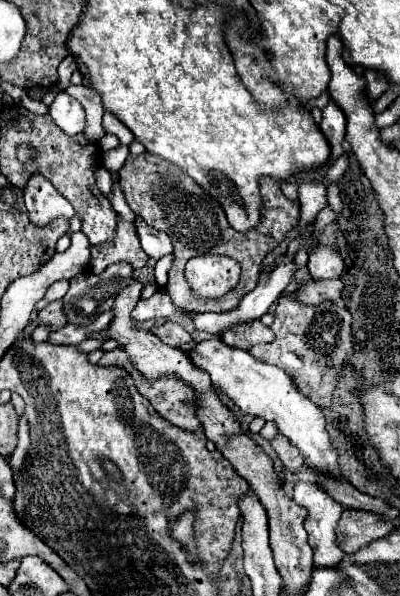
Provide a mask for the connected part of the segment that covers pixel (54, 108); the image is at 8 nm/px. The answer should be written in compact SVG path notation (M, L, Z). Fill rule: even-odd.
M61 91L55 96L53 104L49 106L49 116L53 116L55 124L69 136L79 134L85 128L85 112L81 104L67 92Z

